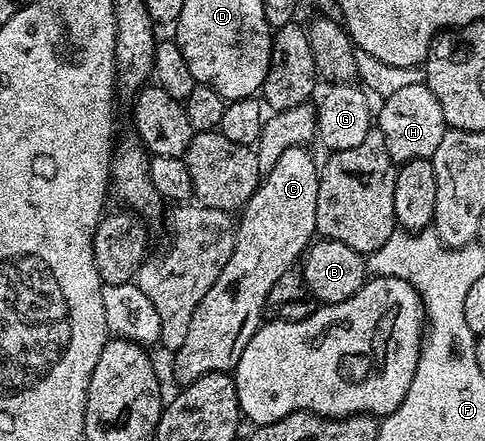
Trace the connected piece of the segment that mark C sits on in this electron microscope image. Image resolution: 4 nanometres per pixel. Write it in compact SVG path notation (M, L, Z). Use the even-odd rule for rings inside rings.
M306 146L285 150L280 158L277 158L270 172L265 173L252 198L241 209L242 217L239 215L236 220L232 258L228 258L228 266L220 270L220 278L216 278L212 290L204 294L200 306L196 306L196 314L192 314L192 323L188 335L184 338L184 346L180 346L178 351L173 353L174 376L179 380L179 385L188 385L204 374L233 373L236 362L240 362L240 354L244 354L244 346L252 342L252 334L256 334L256 330L264 322L266 299L272 286L285 271L295 267L296 261L315 239L320 164L319 161L314 161L314 156L309 150Z

